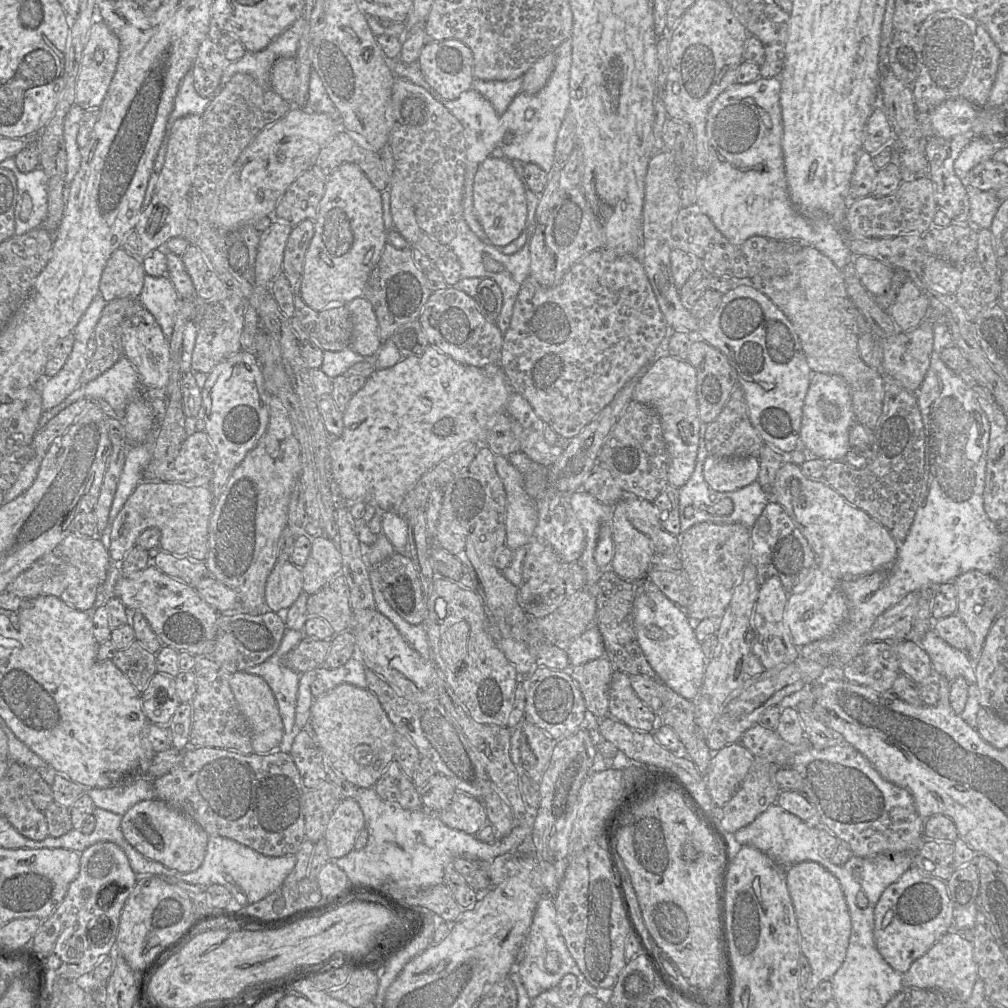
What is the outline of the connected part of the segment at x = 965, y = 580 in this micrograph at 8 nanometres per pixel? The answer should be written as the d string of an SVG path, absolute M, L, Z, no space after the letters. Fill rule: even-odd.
M971 570L959 575L954 581L957 590L956 614L962 619L972 636L972 646L967 647L967 655L975 664L981 654L986 635L994 620L1002 611L1003 586L995 576Z

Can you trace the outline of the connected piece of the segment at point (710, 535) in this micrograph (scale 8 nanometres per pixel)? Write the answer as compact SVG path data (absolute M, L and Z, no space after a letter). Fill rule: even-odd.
M702 522L693 525L678 536L682 571L687 575L693 590L693 602L683 610L693 622L707 618L718 621L731 601L734 587L741 578L746 565L750 562L750 529L740 523Z

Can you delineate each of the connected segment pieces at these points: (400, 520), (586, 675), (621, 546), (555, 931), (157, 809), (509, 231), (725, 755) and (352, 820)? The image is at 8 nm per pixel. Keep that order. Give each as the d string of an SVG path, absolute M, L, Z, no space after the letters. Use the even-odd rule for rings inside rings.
M394 511L379 512L367 524L370 531L383 533L398 552L406 553L408 542L408 524L406 519Z
M607 657L571 667L570 675L581 691L586 710L597 719L608 716L608 687L614 671Z
M624 499L614 505L611 526L614 556L610 568L625 580L647 577L654 555L651 540L628 520Z
M543 894L538 901L529 932L524 941L524 957L520 962L516 963L514 968L519 972L521 981L531 999L557 986L566 974L575 975L577 980L580 979L579 976L585 977L572 957L558 927L553 898L554 895ZM552 950L557 951L560 957L560 967L555 973L549 973L545 968L545 956L547 952Z
M144 800L133 805L121 819L125 839L145 857L179 872L196 870L203 862L209 835L184 812L157 800Z
M487 157L479 165L473 182L473 207L486 240L493 246L504 247L519 237L527 219L527 203L522 183L508 159Z
M740 742L715 752L705 776L709 794L721 809L735 794L745 779L754 755Z
M342 798L330 816L323 836L330 859L341 858L352 851L357 835L364 827L364 815L357 801Z

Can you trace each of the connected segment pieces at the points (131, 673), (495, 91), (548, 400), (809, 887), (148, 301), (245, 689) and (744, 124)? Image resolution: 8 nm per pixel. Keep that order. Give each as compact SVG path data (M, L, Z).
M136 639L125 649L117 650L113 664L130 680L135 689L142 693L156 673L156 654L146 649Z
M474 78L471 89L489 100L497 115L502 115L515 96L522 91L522 78L511 81L484 81Z
M597 249L572 265L555 286L542 286L530 275L523 281L514 303L510 325L503 336L499 364L508 379L512 391L525 397L536 415L547 423L559 438L571 439L579 434L613 400L617 392L636 376L642 367L650 362L662 339L668 334L669 326L659 308L640 258L637 255L615 254L606 249Z
M813 861L793 864L785 869L785 877L797 918L801 953L808 959L811 968L810 978L804 988L801 988L801 999L804 1002L822 981L831 980L842 965L851 935L851 917L838 879L821 864Z
M145 274L138 302L154 316L168 340L173 332L179 298L167 275L153 277Z
M242 671L231 675L230 687L240 711L251 728L253 751L258 754L279 751L284 736L283 723L274 694L267 682L260 676Z
M759 77L751 83L733 83L714 100L706 121L708 160L705 170L698 171L695 204L734 245L740 245L756 235L779 241L794 241L802 246L816 248L842 270L853 263L855 256L831 218L823 211L802 212L790 199L781 146L783 124L780 91L779 77Z

